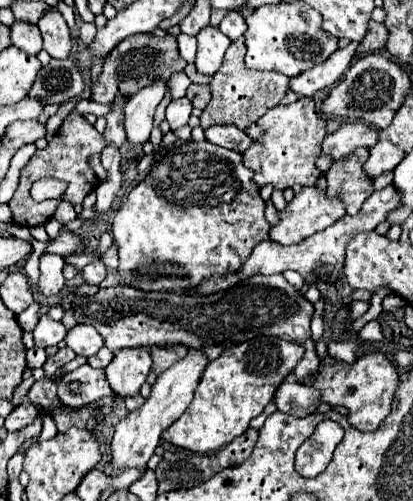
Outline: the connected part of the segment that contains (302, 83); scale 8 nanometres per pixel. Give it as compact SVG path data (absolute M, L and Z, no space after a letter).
M352 41L348 47L336 49L324 63L314 65L312 69L304 71L302 75L290 79L290 87L300 97L312 97L316 91L334 85L344 75L344 71L350 67L350 61L352 61L354 53L357 53L358 45L358 42Z

